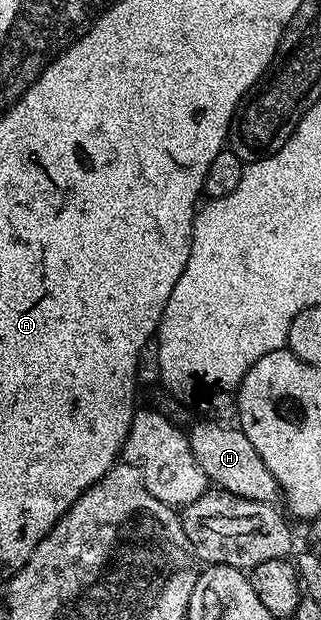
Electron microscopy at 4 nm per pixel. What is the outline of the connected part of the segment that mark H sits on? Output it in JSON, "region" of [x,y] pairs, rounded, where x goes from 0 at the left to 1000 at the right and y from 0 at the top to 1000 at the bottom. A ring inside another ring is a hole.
{"region":[[[611,681],[583,694],[595,729],[667,785],[798,810],[850,813],[879,802],[875,782],[857,774],[857,768],[844,768],[844,755],[819,748],[819,735],[794,729],[794,716],[769,710],[748,690],[735,685],[698,687],[688,681]]]}

